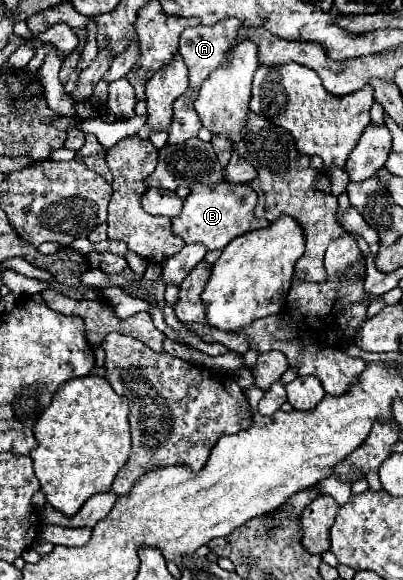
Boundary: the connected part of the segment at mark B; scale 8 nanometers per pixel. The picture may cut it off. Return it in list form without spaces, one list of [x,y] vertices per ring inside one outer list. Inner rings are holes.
[[[220,182],[216,186],[204,186],[196,183],[192,186],[190,196],[184,200],[182,214],[178,218],[172,218],[172,232],[186,244],[204,244],[210,252],[222,250],[234,238],[270,226],[268,220],[258,220],[254,216],[254,206],[256,192],[250,188],[250,184],[232,186],[230,182]]]

